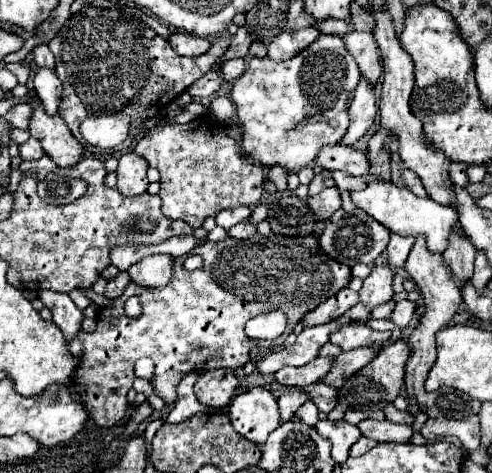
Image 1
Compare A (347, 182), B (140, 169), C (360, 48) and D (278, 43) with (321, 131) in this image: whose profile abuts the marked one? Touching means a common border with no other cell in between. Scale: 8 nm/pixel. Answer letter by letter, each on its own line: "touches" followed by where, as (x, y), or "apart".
A: apart
B: apart
C: touches (352, 55)
D: touches (294, 54)

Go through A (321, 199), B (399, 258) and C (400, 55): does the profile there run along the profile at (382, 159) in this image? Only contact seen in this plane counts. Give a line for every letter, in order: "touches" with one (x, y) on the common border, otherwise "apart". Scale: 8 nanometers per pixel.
A: apart
B: apart
C: touches (388, 129)

